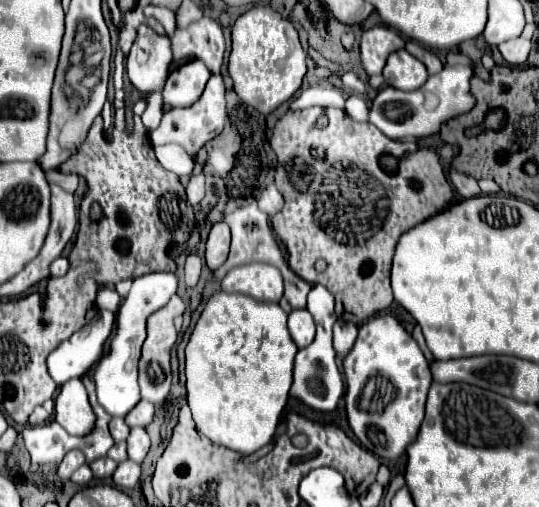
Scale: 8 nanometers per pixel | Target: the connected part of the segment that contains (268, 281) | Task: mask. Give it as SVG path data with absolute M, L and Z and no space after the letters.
M251 263L231 269L223 281L225 293L251 295L257 301L279 301L283 297L283 279L277 267L265 263Z

